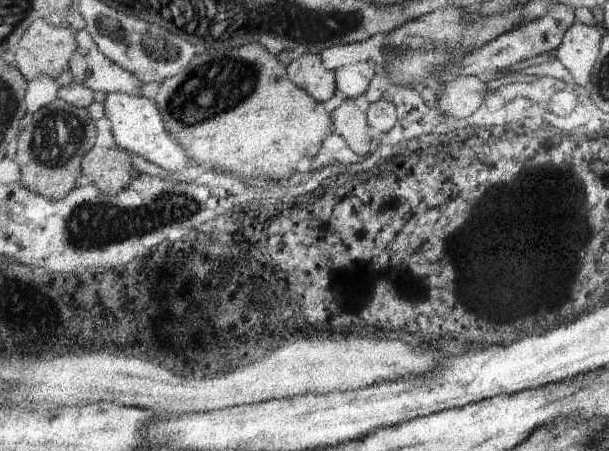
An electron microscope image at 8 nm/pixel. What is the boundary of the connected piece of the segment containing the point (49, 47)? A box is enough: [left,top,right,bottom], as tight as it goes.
[16,19,78,80]

